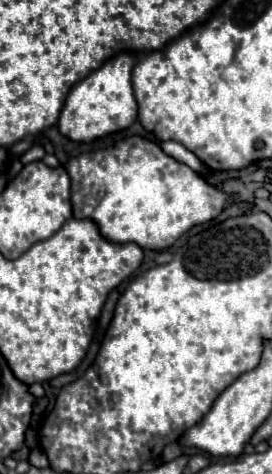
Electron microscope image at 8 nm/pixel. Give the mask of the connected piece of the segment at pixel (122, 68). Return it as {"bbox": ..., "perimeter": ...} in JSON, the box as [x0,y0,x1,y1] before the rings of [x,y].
{"bbox":[59,53,137,143],"perimeter":[[[121,53],[109,59],[103,67],[73,85],[59,117],[59,133],[77,143],[91,143],[111,133],[131,127],[137,117],[137,103],[131,89],[131,69],[135,57]]]}

